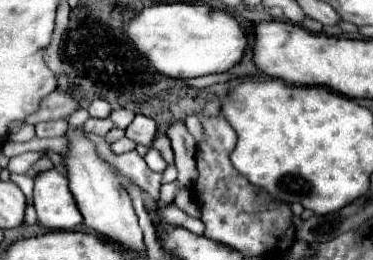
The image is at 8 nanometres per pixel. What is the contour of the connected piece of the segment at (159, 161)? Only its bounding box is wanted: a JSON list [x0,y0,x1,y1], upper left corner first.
[144,148,167,172]

